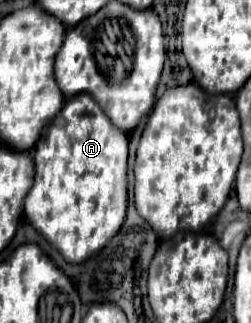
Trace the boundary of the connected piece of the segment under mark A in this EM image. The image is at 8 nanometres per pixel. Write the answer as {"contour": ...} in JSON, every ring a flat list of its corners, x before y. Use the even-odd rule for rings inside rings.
{"contour":[[85,93,65,101,47,133,33,149,35,183,25,197,25,217,63,255,67,263,83,263,103,249,121,229,127,211,127,135,111,125,101,107]]}

